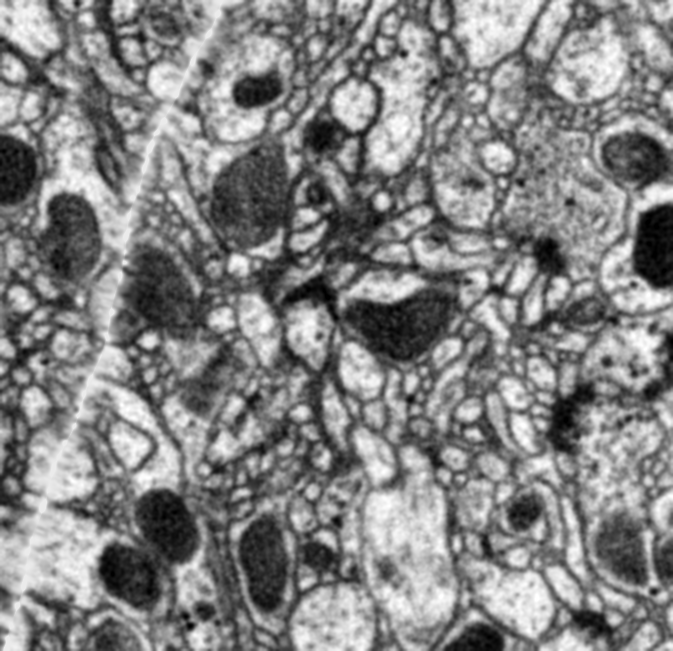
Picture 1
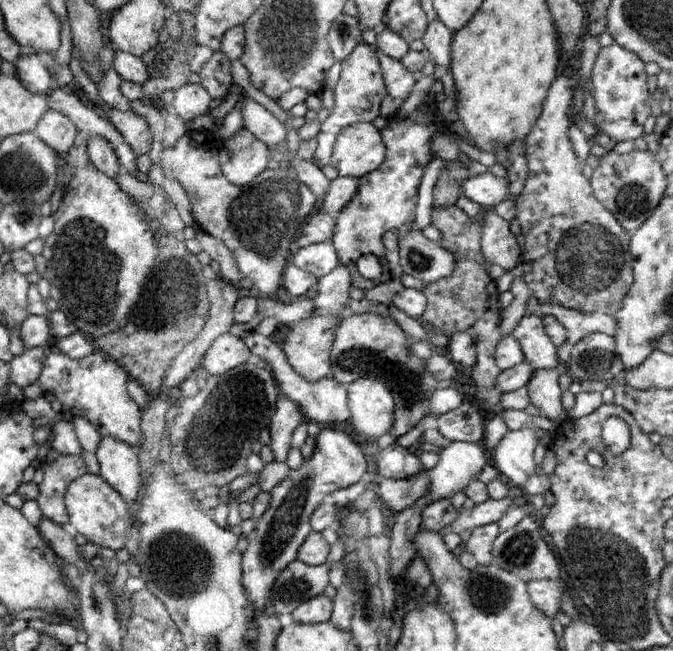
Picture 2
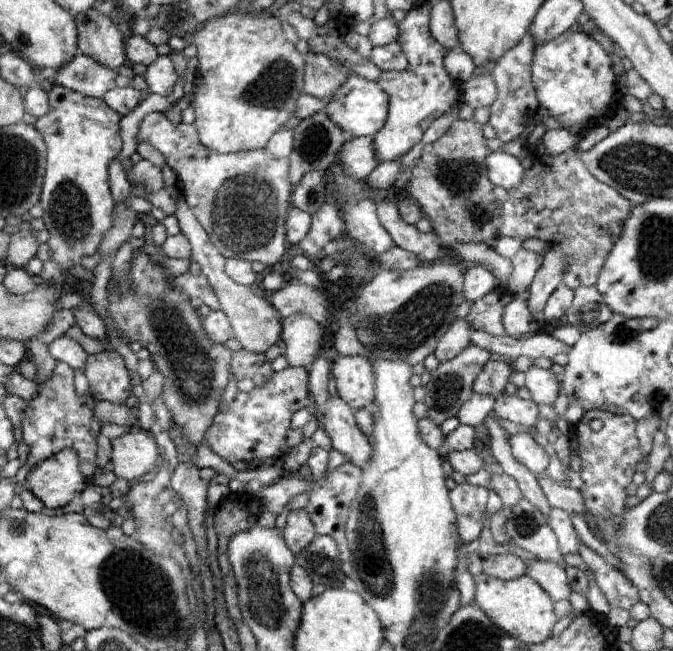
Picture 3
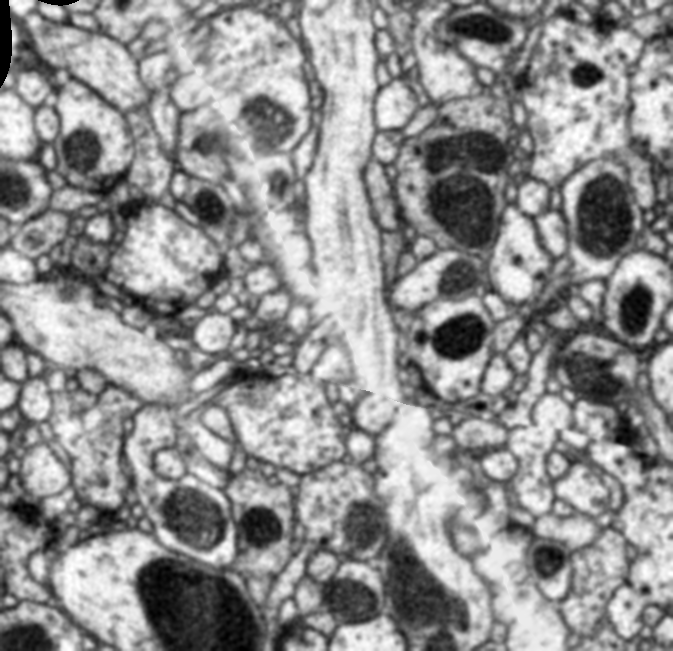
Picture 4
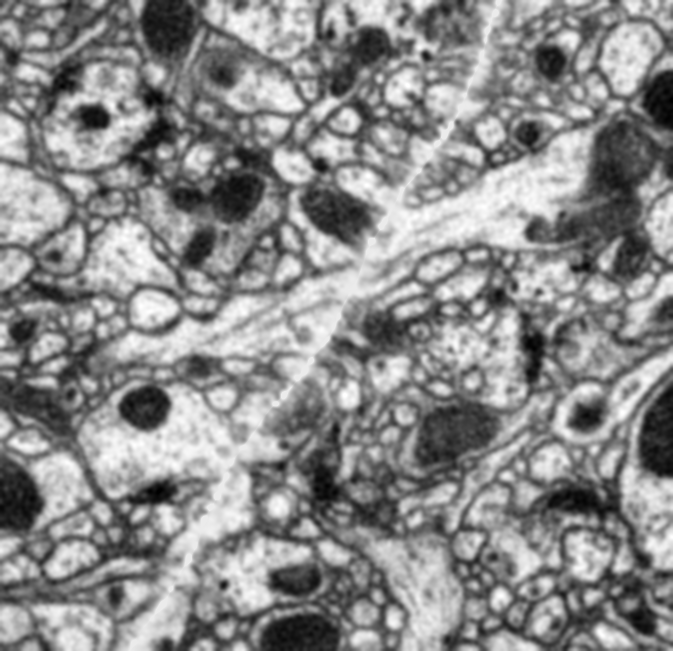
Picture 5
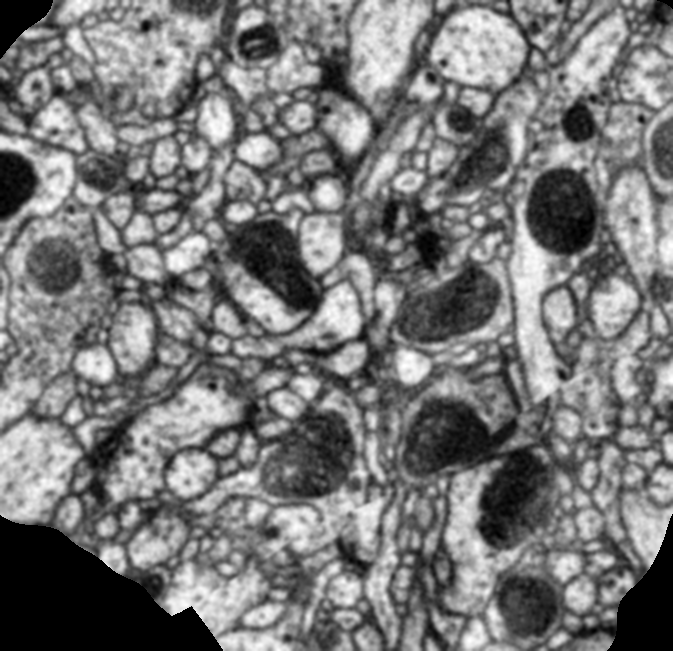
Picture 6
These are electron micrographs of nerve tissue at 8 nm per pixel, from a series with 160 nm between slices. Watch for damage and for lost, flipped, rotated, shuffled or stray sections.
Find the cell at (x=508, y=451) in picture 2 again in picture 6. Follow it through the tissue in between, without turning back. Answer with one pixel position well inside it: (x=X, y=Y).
(x=215, y=122)

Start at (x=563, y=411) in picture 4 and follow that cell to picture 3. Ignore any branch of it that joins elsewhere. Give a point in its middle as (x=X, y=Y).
(x=543, y=385)

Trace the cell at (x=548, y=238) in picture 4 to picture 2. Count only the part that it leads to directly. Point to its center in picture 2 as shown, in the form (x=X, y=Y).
(x=540, y=353)

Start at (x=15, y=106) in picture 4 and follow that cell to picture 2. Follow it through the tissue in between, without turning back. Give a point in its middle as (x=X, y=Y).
(x=17, y=111)

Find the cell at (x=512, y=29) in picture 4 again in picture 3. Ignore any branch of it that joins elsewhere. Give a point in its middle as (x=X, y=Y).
(x=443, y=18)

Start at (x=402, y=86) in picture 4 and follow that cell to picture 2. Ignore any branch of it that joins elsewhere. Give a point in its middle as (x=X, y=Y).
(x=360, y=149)

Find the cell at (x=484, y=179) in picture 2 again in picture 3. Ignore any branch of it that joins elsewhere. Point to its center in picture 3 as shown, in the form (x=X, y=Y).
(x=505, y=171)

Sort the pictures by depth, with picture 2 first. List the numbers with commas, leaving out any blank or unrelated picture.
2, 6, 1, 3, 5, 4

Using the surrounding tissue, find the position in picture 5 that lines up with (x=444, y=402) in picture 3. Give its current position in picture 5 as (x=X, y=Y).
(x=436, y=170)

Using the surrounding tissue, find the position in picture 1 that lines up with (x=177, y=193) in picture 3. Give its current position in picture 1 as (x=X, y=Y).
(x=179, y=186)

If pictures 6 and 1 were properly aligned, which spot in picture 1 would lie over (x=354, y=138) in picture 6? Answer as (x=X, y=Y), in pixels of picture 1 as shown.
(x=388, y=480)

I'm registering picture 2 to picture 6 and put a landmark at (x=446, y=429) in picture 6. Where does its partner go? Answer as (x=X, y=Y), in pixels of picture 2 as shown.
(x=165, y=317)

